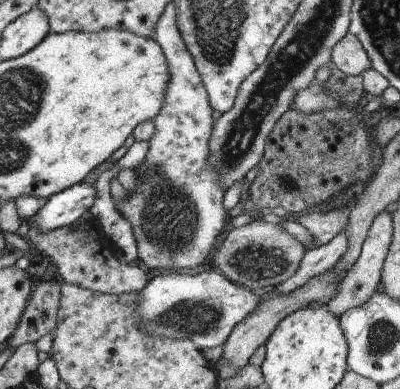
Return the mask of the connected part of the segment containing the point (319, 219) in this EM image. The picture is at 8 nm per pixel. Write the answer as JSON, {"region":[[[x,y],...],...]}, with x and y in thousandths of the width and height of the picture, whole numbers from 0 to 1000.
{"region":[[[873,535],[833,537],[820,548],[760,545],[745,573],[788,609],[790,632],[803,632],[825,625],[853,594],[865,591],[870,548]]]}

